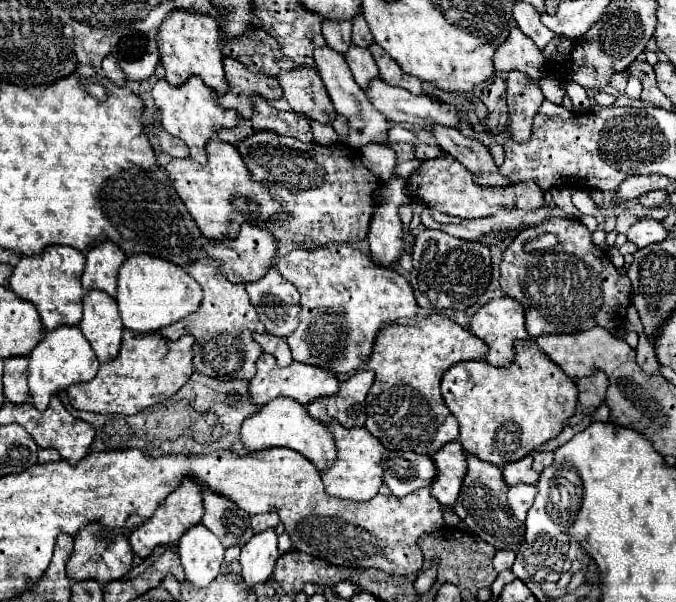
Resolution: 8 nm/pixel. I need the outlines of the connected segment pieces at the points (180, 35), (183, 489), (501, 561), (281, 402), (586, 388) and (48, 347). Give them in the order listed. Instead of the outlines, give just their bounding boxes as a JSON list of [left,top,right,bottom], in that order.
[[158,11,228,93],[128,479,204,559],[494,551,514,571],[242,397,336,471],[570,371,608,425],[28,327,100,409]]

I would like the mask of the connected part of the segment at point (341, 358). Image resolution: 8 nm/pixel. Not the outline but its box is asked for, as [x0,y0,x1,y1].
[276,245,418,375]

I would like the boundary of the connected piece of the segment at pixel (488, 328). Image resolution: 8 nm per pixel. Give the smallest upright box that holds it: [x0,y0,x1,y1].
[470,297,528,367]

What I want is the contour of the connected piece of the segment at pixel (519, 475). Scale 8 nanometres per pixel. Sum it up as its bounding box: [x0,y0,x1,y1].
[502,455,540,485]

